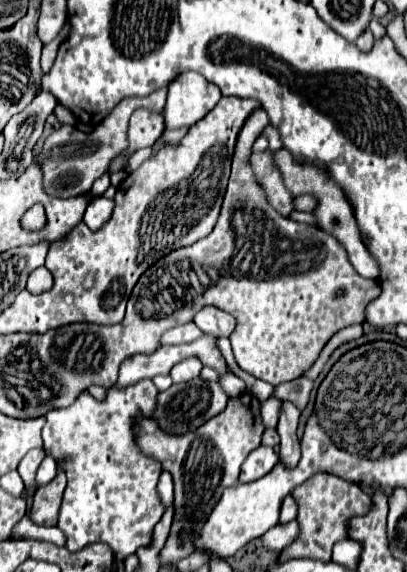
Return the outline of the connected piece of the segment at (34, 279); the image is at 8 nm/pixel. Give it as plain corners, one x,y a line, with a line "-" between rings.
45,266
37,268
27,280
27,290
31,294
41,294
45,292
45,288
51,288
51,286
53,286
53,278
49,276
49,270

